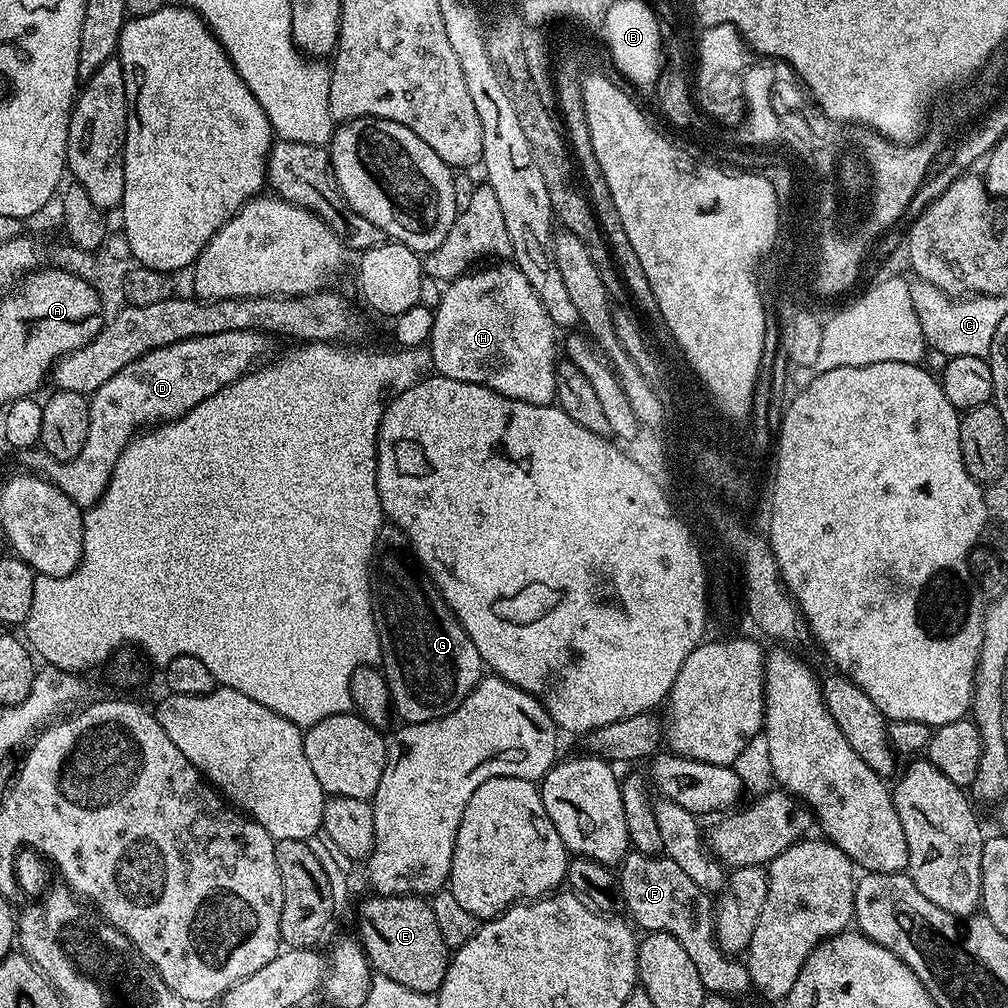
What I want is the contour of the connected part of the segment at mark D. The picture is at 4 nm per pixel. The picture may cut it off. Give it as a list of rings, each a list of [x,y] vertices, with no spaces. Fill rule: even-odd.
[[[234,330],[174,342],[142,354],[142,358],[130,362],[130,366],[122,366],[110,382],[91,393],[88,402],[90,430],[86,430],[86,446],[82,446],[78,458],[55,460],[43,451],[32,450],[27,453],[27,467],[57,484],[81,510],[91,508],[104,497],[122,450],[138,430],[182,418],[194,410],[198,402],[218,394],[218,390],[253,371],[271,350],[271,343],[273,341],[265,333]]]

